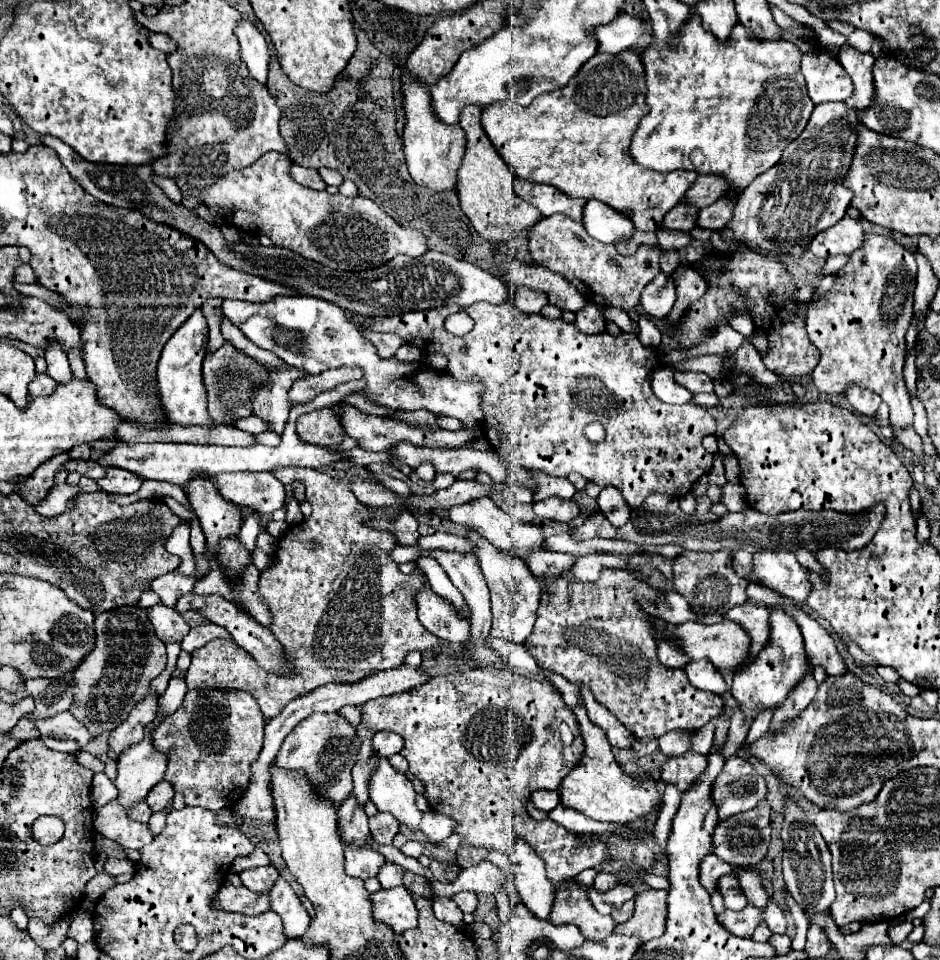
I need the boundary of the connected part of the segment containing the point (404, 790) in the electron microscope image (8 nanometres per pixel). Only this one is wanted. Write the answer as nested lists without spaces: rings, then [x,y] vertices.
[[[378,758],[378,770],[372,774],[370,800],[378,812],[390,812],[408,830],[420,830],[422,812],[416,806],[416,790],[412,782],[396,772],[386,758]]]

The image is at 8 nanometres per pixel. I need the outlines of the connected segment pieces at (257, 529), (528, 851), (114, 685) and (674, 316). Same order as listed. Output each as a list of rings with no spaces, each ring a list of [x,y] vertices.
[[[248,516],[248,520],[244,520],[240,528],[240,544],[248,548],[248,552],[252,552],[256,548],[256,538],[260,532],[262,532],[260,516]]]
[[[518,838],[514,844],[514,852],[509,856],[509,862],[516,876],[516,886],[522,902],[534,916],[548,920],[548,912],[552,910],[554,900],[554,884],[548,880],[540,856],[536,856],[528,842]]]
[[[124,606],[114,608],[112,612],[102,612],[96,616],[94,628],[94,650],[74,672],[76,692],[70,712],[92,728],[92,736],[98,736],[106,730],[118,728],[126,720],[132,704],[138,704],[144,698],[150,682],[166,668],[166,648],[156,636],[148,620],[148,612],[140,606]]]
[[[690,266],[680,268],[672,276],[672,282],[674,282],[674,288],[676,288],[676,304],[670,310],[670,314],[666,316],[666,320],[670,324],[672,324],[672,320],[678,320],[680,316],[684,316],[688,304],[698,300],[700,296],[704,296],[706,288],[708,288],[706,282],[702,280],[702,276],[694,268],[690,268]]]

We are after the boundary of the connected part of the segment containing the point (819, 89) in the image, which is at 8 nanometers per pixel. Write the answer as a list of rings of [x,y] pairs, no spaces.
[[[808,52],[802,60],[808,96],[814,104],[828,100],[844,100],[852,94],[852,82],[830,52]]]

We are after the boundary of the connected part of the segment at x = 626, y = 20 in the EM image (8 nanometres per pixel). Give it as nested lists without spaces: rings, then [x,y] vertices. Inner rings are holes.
[[[620,14],[612,22],[602,24],[600,28],[596,28],[596,42],[600,44],[600,52],[616,54],[626,48],[632,48],[646,32],[646,26],[646,20],[632,14]]]

